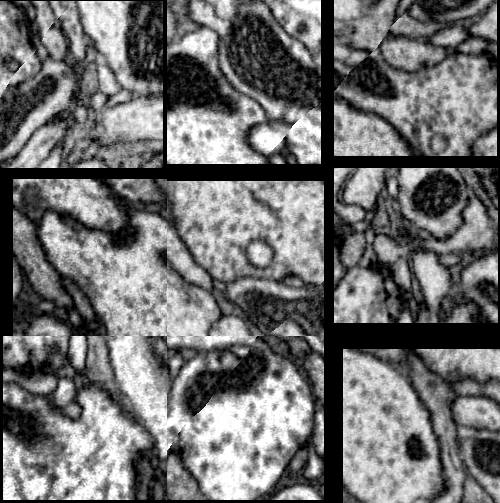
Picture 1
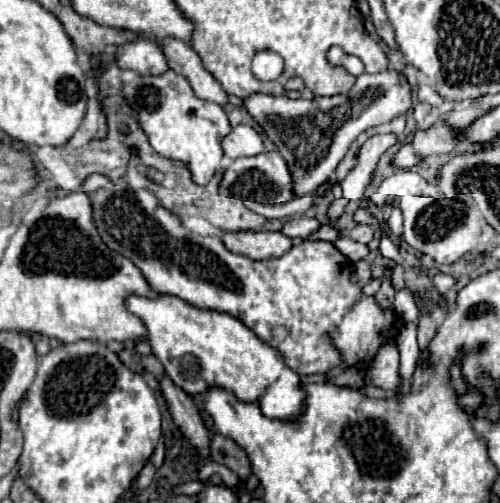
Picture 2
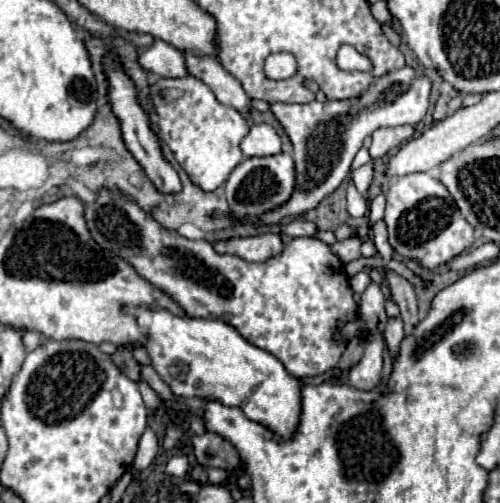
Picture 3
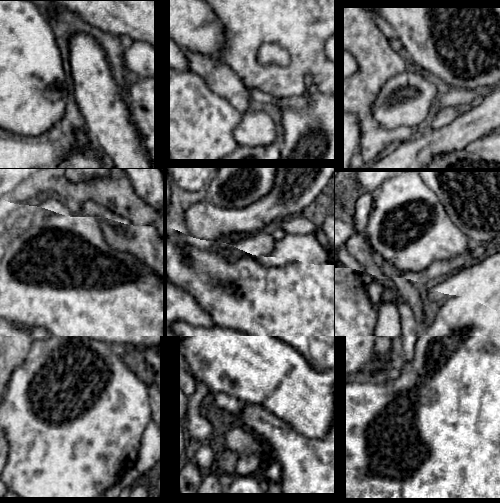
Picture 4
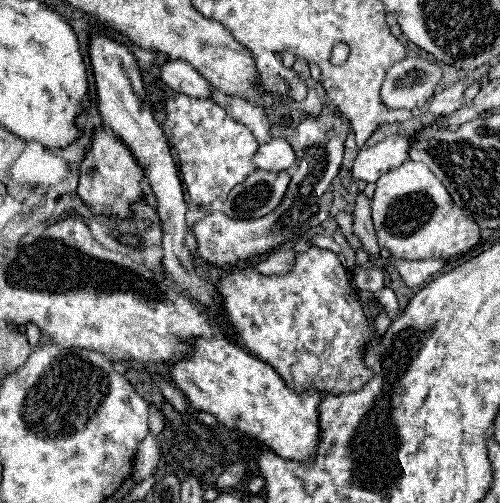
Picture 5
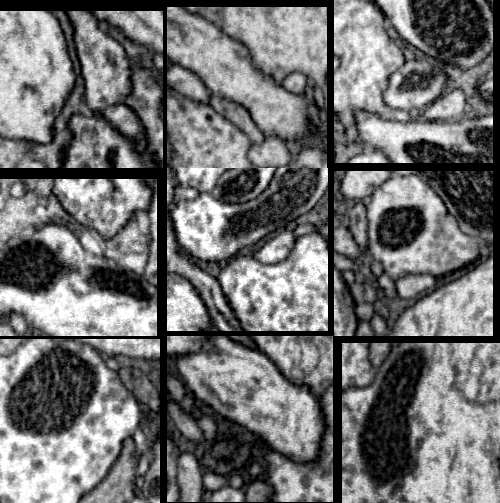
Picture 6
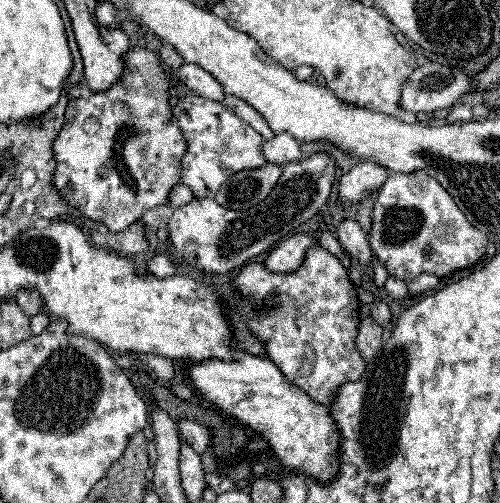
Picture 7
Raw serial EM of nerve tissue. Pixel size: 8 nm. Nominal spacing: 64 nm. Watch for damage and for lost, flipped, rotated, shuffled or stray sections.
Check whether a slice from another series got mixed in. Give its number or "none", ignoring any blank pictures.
none

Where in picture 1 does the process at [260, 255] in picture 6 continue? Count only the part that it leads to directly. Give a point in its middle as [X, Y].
[409, 55]

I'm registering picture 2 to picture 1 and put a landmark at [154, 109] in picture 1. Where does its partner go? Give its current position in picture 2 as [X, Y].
[469, 120]

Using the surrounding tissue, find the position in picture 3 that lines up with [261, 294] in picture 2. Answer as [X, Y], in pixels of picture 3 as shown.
[248, 295]

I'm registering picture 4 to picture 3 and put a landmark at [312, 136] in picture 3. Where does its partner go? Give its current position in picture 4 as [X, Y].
[302, 123]

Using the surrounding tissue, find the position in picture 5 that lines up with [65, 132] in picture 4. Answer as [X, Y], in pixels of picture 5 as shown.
[94, 145]

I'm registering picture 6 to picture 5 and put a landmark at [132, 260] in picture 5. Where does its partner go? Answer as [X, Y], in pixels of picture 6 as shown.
[119, 261]

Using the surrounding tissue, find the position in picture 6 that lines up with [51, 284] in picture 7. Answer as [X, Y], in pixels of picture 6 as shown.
[41, 295]

